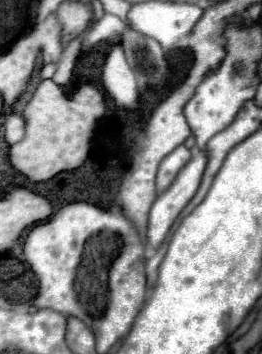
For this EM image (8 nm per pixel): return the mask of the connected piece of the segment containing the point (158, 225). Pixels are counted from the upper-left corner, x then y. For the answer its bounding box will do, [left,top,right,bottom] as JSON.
[146,151,206,247]

